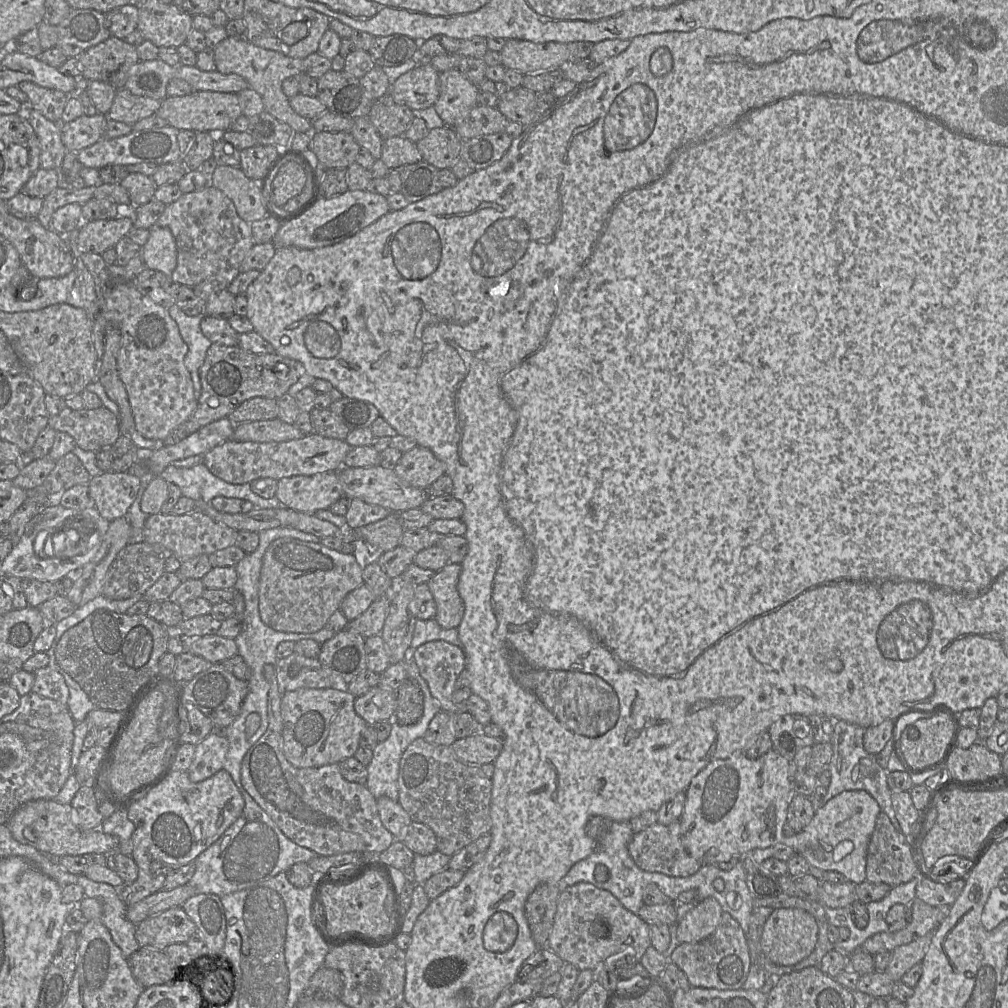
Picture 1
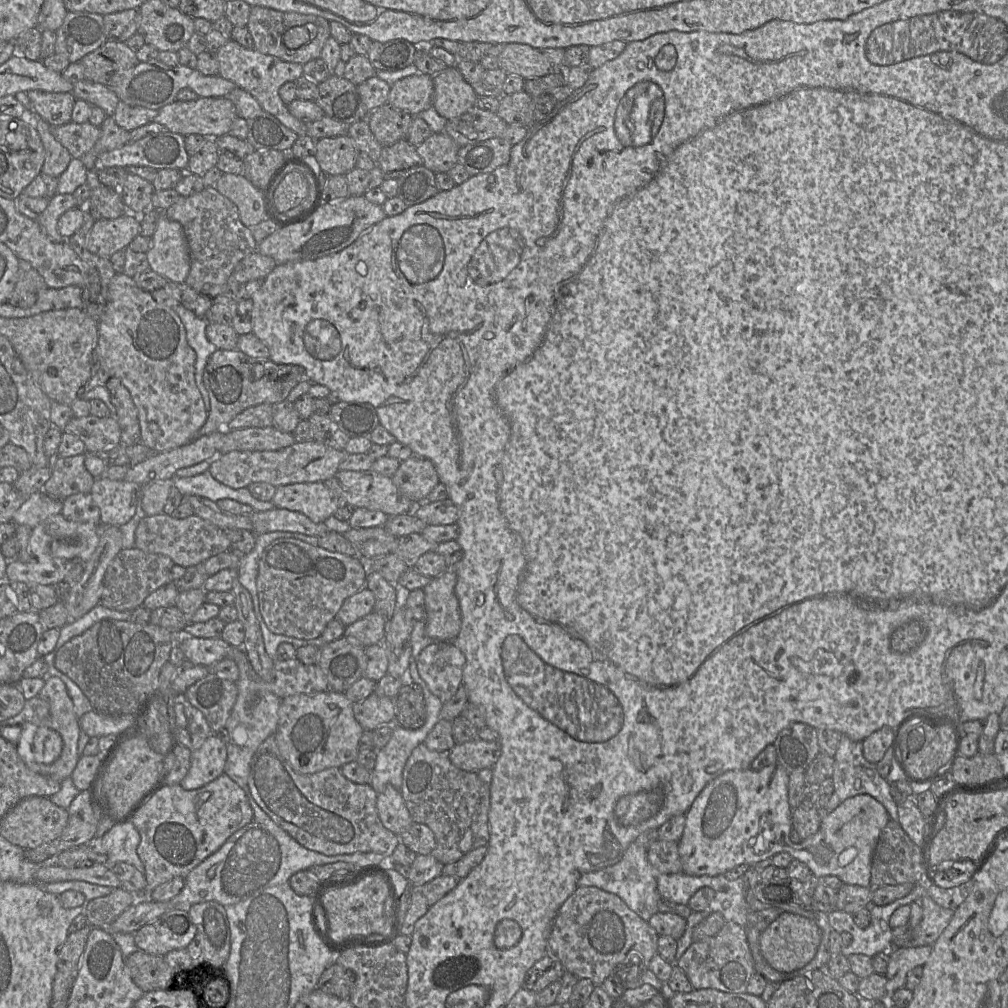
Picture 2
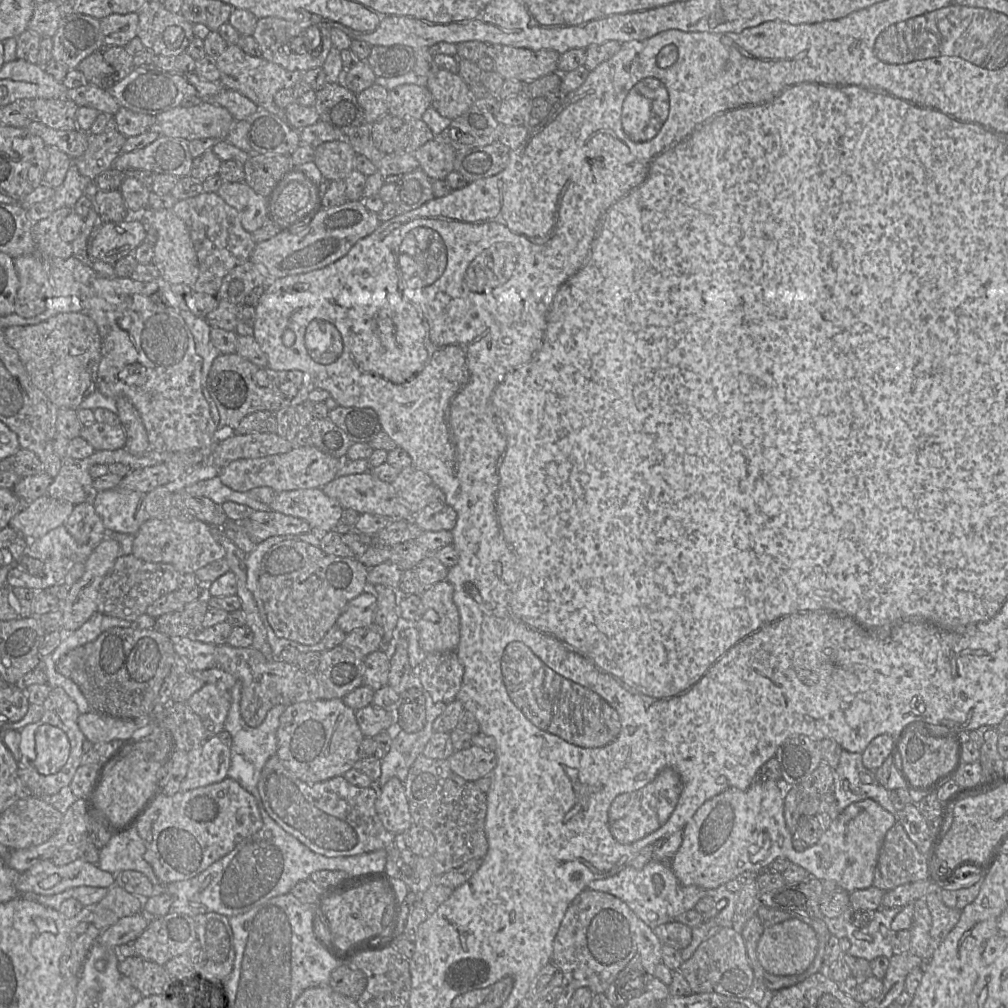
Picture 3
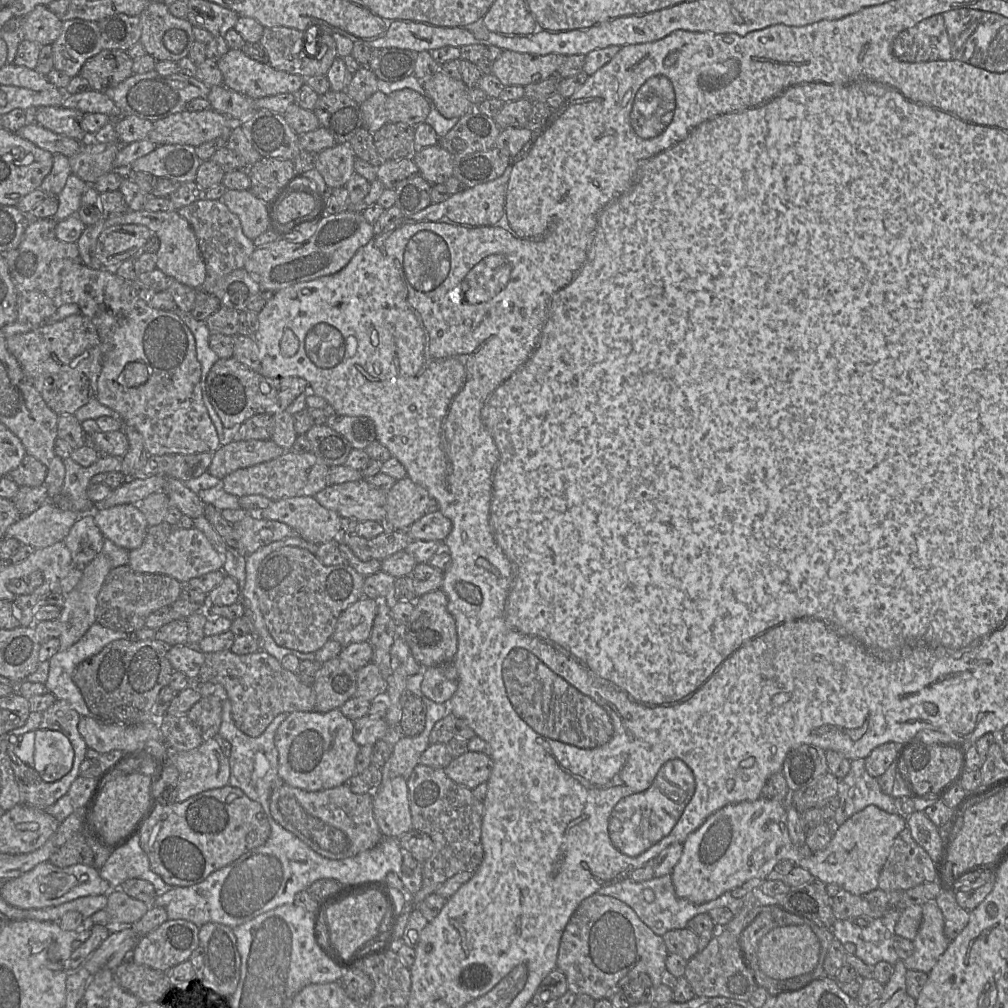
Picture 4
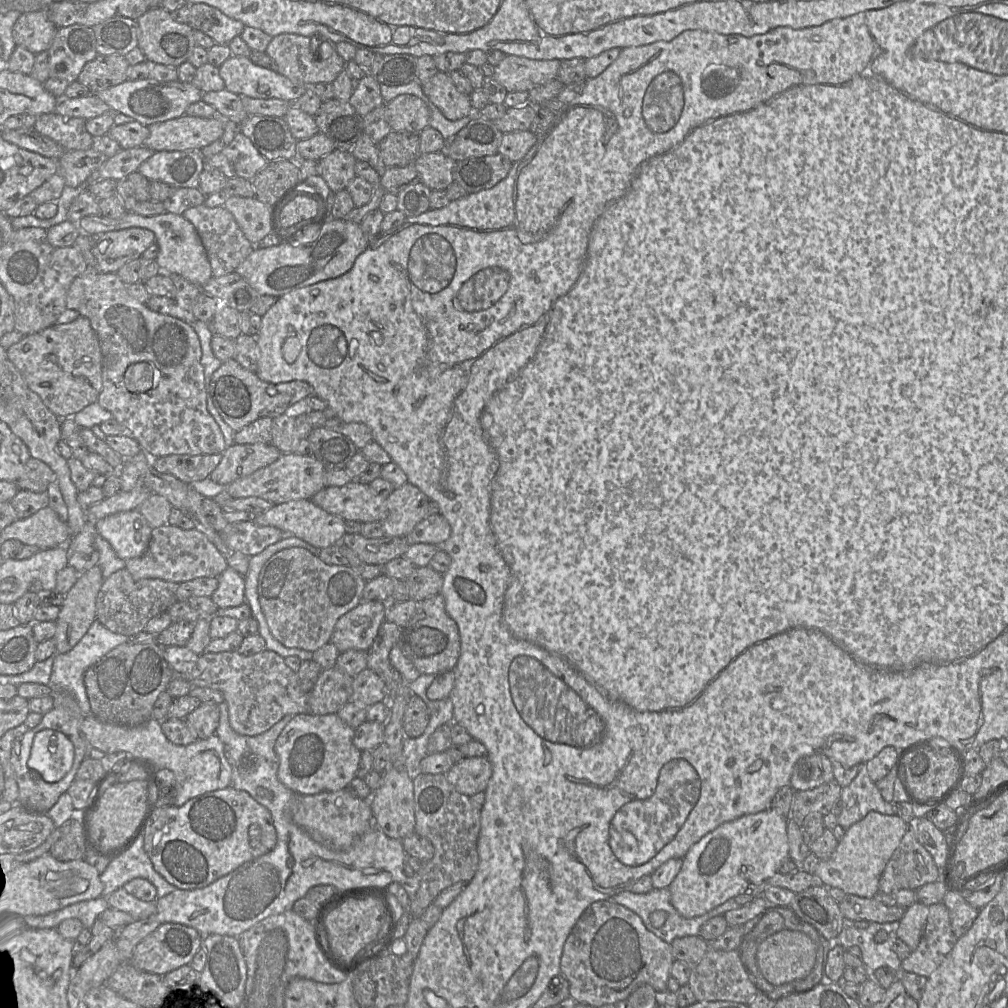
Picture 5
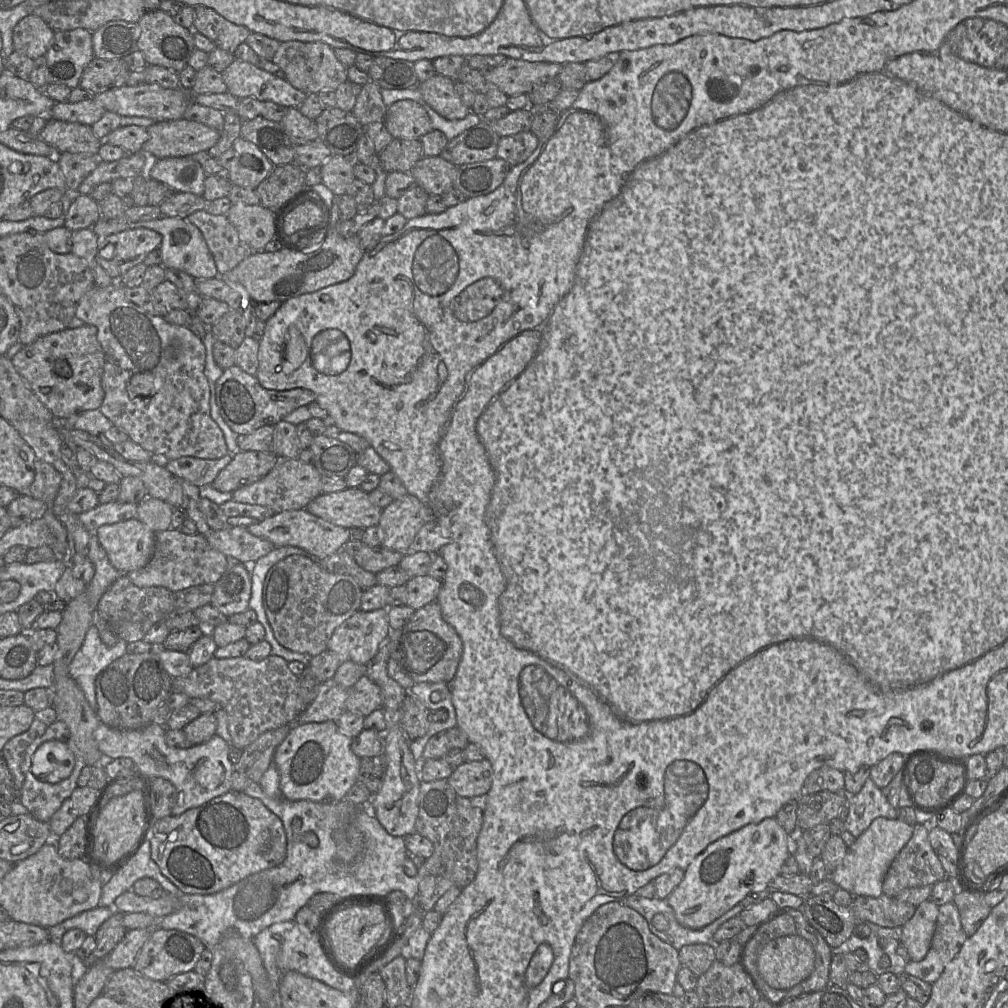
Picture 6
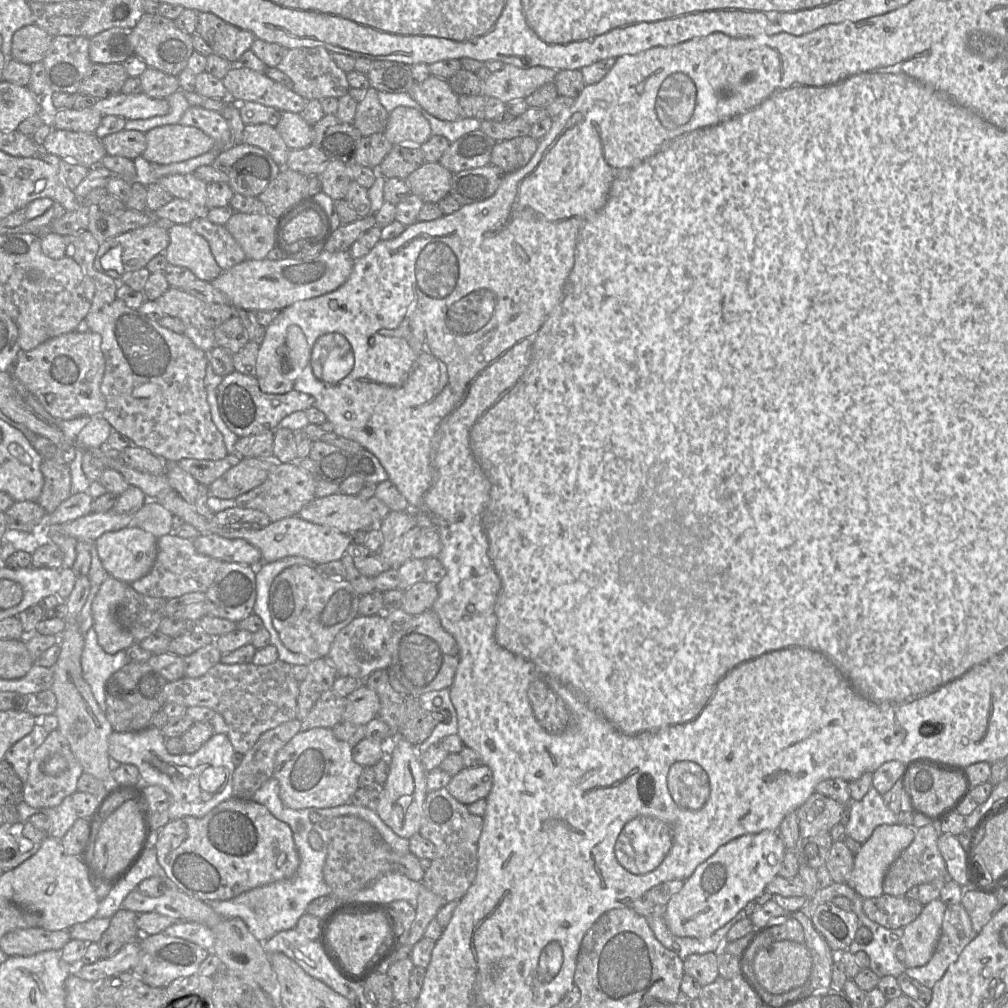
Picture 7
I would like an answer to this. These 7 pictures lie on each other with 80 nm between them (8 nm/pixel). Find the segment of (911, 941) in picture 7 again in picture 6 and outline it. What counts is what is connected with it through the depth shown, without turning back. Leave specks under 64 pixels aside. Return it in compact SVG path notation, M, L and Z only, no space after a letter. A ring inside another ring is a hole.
M926 900L916 906L914 915L902 926L901 943L906 947L911 961L921 961L928 953L936 929L939 906Z

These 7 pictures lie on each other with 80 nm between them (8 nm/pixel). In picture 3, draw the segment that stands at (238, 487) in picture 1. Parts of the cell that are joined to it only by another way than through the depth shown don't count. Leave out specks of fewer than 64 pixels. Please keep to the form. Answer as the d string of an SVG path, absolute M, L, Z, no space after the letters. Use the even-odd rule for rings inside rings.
M218 476L208 480L198 481L185 486L184 490L192 495L206 497L214 503L222 505L224 502L235 502L246 505L252 510L270 511L270 505L249 497L248 492L237 492L225 486Z

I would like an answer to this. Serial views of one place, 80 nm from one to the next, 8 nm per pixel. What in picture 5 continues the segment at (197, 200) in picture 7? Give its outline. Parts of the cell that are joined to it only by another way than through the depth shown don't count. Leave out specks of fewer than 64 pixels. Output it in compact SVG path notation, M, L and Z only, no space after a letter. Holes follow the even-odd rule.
M199 150L158 151L138 171L150 181L162 181L176 188L198 188L205 159Z

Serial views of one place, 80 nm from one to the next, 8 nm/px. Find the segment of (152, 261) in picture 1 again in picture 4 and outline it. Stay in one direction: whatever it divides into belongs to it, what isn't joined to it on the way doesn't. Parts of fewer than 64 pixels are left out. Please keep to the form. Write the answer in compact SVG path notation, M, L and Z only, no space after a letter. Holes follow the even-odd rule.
M128 210L115 217L103 218L105 219L105 227L122 224L140 224L146 226L160 241L159 249L156 252L156 268L160 269L170 279L175 279L187 286L200 289L206 277L205 263L191 225L176 210Z

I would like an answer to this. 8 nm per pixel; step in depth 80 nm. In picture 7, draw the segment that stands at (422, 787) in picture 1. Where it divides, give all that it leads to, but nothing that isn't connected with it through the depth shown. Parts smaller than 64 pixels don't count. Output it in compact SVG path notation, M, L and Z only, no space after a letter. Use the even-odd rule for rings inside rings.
M446 787L428 792L419 833L434 844L435 858L424 872L422 885L446 902L459 901L477 874L478 841L482 828L483 818L471 814L467 805L454 798Z

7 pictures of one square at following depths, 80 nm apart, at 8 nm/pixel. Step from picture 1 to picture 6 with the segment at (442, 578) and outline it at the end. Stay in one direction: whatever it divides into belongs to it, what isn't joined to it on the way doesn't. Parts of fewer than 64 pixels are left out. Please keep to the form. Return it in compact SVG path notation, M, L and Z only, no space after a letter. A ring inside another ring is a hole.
M436 600L416 610L405 626L391 630L389 655L415 683L451 683L461 659L462 641L455 629L444 620Z

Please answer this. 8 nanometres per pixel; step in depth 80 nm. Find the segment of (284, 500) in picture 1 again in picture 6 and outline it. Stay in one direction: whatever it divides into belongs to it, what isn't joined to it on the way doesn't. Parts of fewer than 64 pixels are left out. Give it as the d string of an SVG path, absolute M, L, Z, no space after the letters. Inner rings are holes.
M306 508L274 513L265 520L247 526L254 536L270 541L274 547L295 546L319 558L340 552L350 539L348 530L311 514Z

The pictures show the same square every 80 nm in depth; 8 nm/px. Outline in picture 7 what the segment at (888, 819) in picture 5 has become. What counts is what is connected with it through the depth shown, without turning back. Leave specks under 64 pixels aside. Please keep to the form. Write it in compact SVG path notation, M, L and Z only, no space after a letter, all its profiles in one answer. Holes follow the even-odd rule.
M883 824L876 827L869 839L861 844L861 848L854 855L854 865L846 884L856 891L863 899L876 898L883 893L884 877L891 864L911 844L914 839L915 828L900 824Z

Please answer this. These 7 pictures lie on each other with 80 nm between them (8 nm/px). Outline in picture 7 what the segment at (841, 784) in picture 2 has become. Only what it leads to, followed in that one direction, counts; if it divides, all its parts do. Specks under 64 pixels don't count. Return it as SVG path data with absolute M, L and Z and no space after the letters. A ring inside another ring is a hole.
M872 786L863 799L849 804L850 819L845 826L847 835L859 843L866 842L880 825L898 823L898 815L885 804L882 795Z

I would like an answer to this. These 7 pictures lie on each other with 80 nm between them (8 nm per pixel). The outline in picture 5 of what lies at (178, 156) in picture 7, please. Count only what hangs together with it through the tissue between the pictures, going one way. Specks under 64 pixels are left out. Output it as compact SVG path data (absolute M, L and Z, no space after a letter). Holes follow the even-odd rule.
M187 114L149 127L144 145L155 152L201 150L224 132L224 119L219 116L202 118Z

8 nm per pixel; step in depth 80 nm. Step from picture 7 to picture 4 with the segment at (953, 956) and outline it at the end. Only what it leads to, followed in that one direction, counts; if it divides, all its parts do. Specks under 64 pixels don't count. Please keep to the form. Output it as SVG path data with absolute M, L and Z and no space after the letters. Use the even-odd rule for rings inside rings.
M935 901L922 905L922 922L914 943L913 953L902 960L907 970L930 973L950 944L944 934L944 918Z

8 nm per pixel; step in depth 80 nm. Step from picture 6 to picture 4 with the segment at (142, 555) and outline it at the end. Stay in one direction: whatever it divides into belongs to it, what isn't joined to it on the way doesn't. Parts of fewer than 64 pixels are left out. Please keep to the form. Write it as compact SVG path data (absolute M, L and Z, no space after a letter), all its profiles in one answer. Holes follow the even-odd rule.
M120 504L93 510L94 521L105 539L131 551L139 548L149 527L137 504Z

